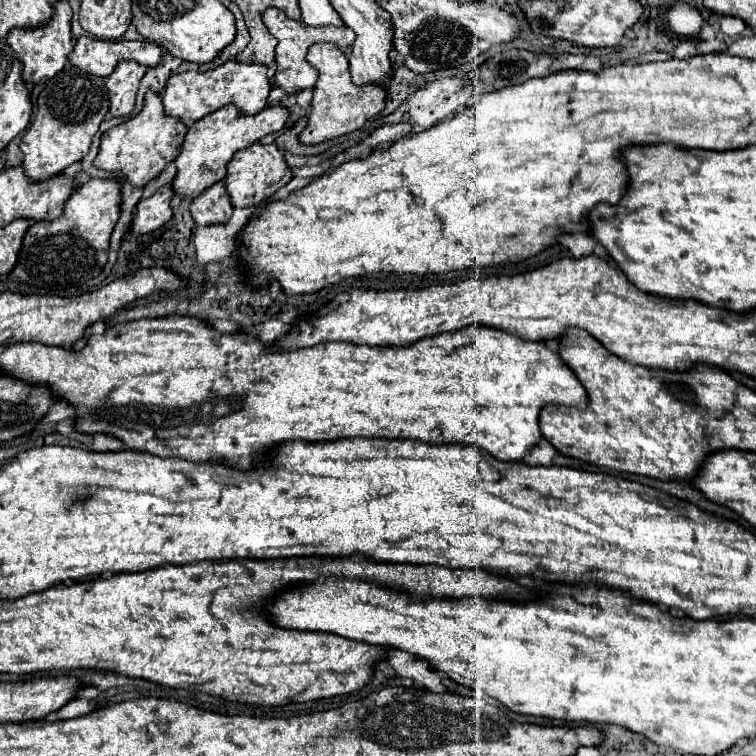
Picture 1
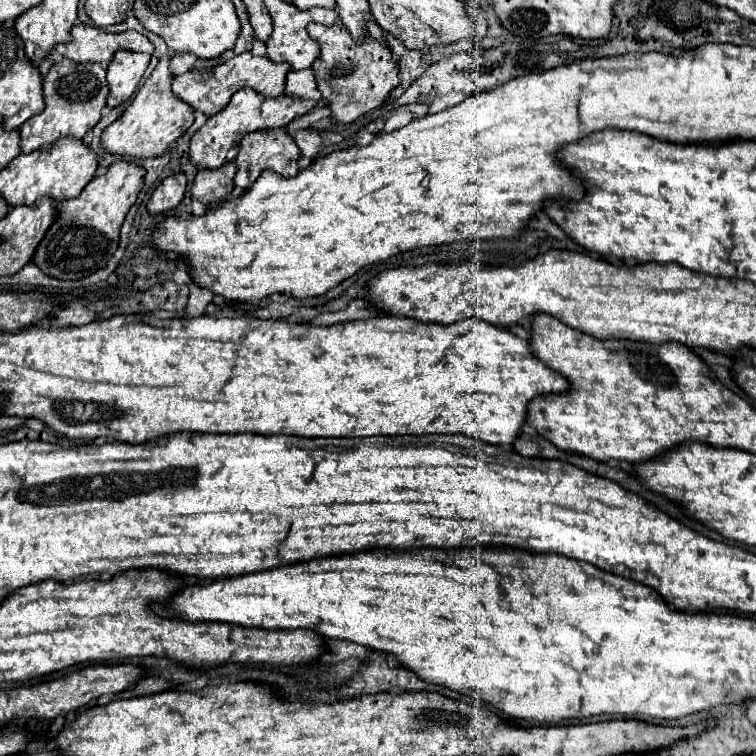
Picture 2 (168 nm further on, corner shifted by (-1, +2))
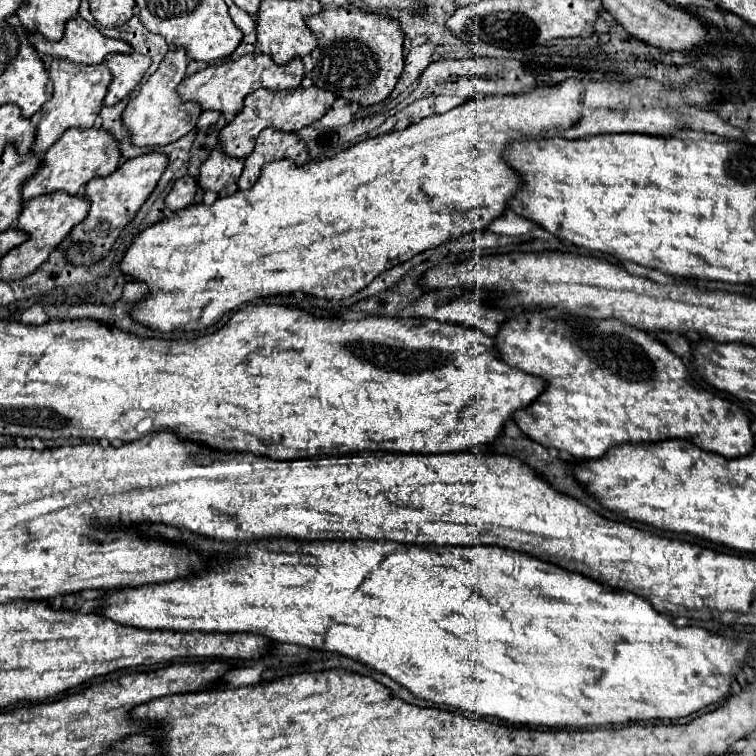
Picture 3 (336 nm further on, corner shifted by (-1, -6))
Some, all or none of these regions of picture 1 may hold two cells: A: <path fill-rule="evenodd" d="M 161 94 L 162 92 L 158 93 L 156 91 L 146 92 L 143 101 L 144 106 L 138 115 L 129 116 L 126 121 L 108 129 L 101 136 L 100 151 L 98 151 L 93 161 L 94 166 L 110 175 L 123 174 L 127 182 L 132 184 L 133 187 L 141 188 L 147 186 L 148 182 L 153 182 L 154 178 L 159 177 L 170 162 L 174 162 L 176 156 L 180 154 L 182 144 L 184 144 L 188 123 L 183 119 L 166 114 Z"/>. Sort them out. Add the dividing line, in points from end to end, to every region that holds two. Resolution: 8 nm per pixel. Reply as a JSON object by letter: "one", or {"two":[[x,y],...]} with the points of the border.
{"A":"one"}

